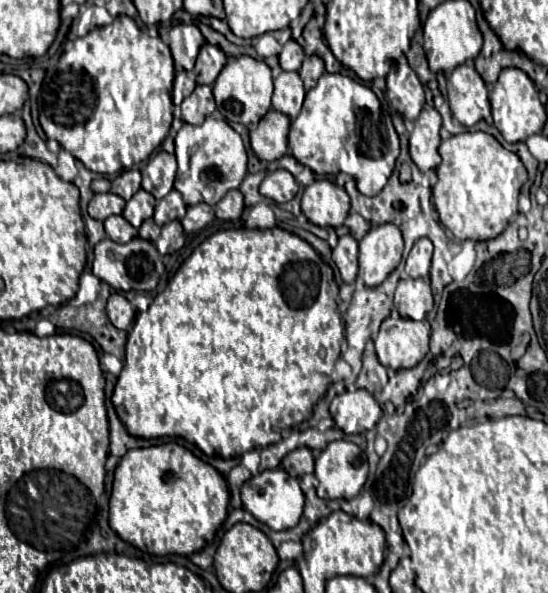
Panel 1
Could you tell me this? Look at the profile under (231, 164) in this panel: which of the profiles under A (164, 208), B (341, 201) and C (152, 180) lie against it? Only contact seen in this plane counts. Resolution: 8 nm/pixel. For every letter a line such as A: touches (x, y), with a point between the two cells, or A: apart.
A: touches (181, 195)
B: apart
C: touches (176, 170)

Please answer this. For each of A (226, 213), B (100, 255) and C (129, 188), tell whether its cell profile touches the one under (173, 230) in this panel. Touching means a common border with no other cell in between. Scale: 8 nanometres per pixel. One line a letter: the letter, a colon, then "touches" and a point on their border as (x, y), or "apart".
A: apart
B: touches (157, 249)
C: apart

